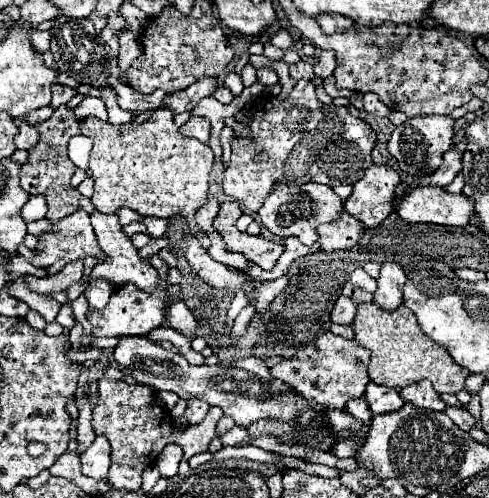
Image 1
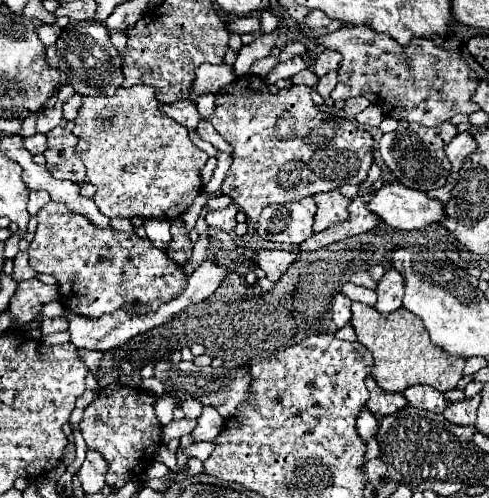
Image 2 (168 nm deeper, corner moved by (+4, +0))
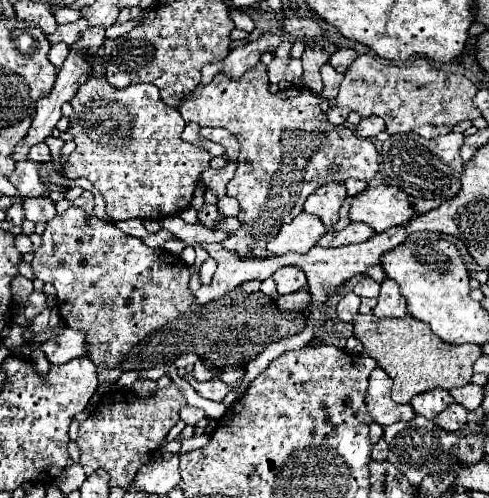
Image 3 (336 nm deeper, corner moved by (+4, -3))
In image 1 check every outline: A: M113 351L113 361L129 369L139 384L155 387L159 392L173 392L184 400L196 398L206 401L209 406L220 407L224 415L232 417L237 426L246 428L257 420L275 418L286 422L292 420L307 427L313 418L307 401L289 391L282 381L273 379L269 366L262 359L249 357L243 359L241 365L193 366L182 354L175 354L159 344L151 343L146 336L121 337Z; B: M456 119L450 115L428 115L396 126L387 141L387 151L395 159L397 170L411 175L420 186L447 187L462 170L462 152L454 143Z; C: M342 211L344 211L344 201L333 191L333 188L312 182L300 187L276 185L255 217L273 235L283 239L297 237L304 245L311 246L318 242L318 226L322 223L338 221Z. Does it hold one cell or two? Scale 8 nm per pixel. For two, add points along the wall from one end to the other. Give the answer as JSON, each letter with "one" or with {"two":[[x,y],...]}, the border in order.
{"A":"one","B":{"two":[[452,144],[443,153],[441,164],[430,174],[417,179]]},"C":"one"}

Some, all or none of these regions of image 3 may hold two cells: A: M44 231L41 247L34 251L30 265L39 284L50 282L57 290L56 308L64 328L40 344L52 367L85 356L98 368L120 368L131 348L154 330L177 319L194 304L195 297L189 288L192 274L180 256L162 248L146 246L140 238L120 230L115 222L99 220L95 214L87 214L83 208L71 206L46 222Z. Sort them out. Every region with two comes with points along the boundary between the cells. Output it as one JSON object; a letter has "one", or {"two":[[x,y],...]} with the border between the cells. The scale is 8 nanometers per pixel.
{"A":{"two":[[64,326],[78,329],[84,335],[85,355]]}}

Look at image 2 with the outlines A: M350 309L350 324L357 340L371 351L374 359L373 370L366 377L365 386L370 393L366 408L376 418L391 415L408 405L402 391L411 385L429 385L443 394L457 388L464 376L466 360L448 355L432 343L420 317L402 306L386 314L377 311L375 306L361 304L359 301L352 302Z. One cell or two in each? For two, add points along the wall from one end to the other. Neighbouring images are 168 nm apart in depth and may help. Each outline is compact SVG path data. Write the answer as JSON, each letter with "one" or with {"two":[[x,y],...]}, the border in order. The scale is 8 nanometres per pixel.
{"A":{"two":[[370,375],[384,390],[401,392]]}}

